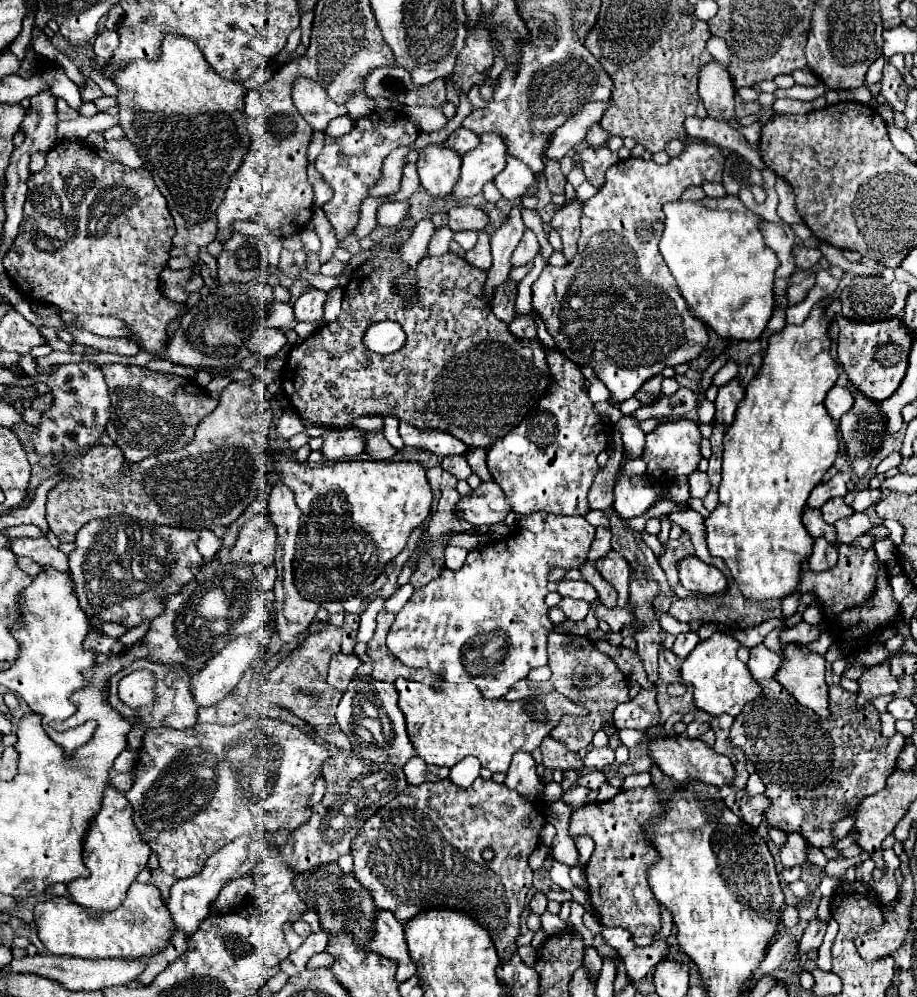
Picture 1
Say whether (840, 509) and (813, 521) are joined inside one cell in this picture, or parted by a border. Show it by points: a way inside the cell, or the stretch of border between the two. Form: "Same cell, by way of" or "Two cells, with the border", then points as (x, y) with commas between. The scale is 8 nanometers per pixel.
Two cells, with the border (820, 509), (822, 516), (824, 517), (824, 520), (828, 524), (834, 525)

